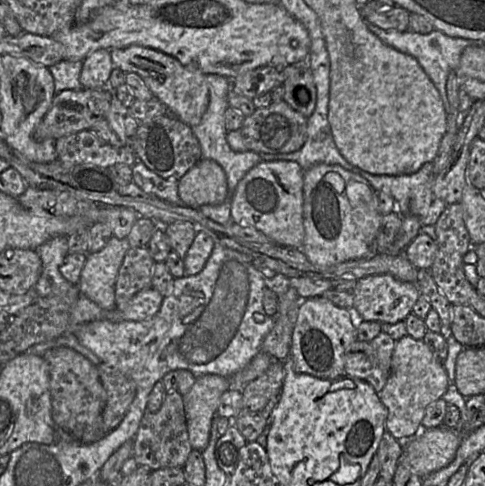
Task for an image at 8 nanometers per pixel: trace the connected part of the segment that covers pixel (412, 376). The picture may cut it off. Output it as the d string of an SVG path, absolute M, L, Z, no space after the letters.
M406 335L394 347L390 376L379 392L379 398L388 411L386 430L398 441L406 441L422 429L421 421L426 408L443 397L450 381L443 367L424 341Z

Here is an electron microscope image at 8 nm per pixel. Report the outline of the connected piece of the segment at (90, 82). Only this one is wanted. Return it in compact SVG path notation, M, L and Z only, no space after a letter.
M98 49L84 60L80 73L80 82L84 89L108 87L110 74L114 66L108 49Z

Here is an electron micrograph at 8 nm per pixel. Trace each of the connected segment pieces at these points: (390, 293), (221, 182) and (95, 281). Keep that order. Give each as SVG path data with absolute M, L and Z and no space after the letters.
M376 274L356 280L352 294L354 298L352 311L357 319L395 324L404 321L412 313L421 293L416 283L401 281L390 274Z
M201 159L178 180L178 194L189 208L220 205L228 194L226 173L216 161Z
M113 235L100 251L88 253L80 275L81 294L101 308L114 309L118 271L130 247L126 238L120 239Z

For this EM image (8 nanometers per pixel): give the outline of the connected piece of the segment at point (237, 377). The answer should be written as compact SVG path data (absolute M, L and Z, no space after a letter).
M260 351L249 364L230 377L205 374L196 378L190 391L183 396L188 436L192 449L203 452L208 446L212 420L216 416L222 394L228 390L242 391L248 383L262 375L273 361L274 358L269 354Z

